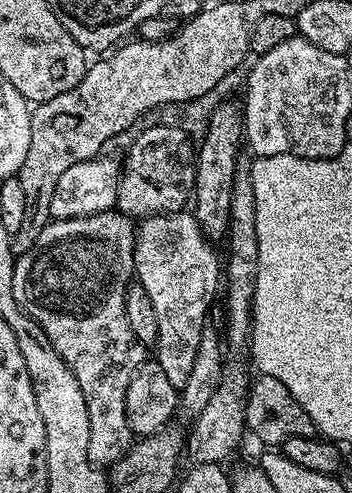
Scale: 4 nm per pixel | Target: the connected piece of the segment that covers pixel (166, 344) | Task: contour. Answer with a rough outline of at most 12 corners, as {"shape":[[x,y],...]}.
{"shape":[[193,211],[136,228],[134,276],[156,310],[156,359],[192,374],[220,260]]}

